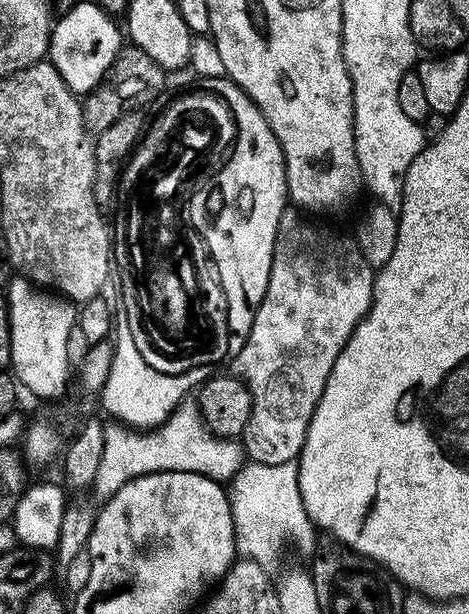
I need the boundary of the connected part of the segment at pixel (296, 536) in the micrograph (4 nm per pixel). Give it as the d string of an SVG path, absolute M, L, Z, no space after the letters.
M296 461L281 462L281 466L244 463L235 479L230 481L229 499L235 523L235 547L240 557L271 566L282 554L286 540L292 540L299 552L312 551L313 525L299 493L299 466Z

